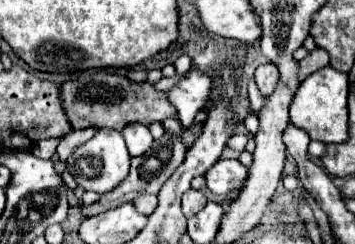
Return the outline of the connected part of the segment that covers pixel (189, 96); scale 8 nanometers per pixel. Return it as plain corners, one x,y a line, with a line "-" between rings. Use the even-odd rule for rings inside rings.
192,69
182,81
178,81
168,91
168,99
176,107
180,123
184,127
190,127
194,123
196,113
206,109
210,87
212,87
212,79
198,69

